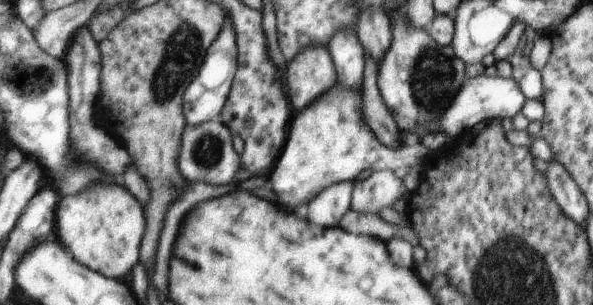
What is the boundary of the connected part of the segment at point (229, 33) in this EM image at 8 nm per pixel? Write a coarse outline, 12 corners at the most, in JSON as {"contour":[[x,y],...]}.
{"contour":[[224,19],[184,93],[189,126],[218,119],[238,72],[238,35]]}

